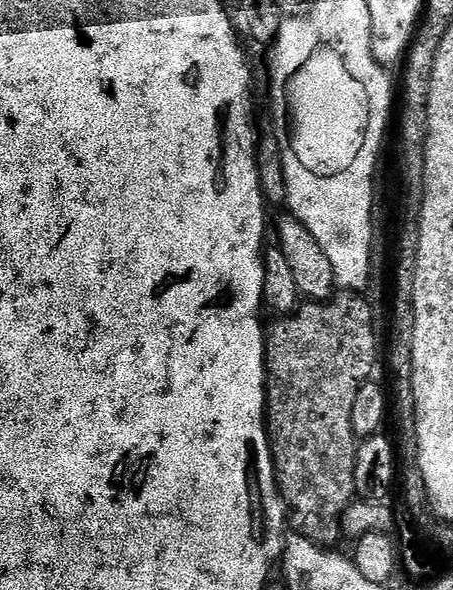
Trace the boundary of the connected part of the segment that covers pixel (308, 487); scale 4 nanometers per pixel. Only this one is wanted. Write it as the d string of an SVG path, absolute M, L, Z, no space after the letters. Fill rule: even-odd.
M339 292L326 302L304 301L291 314L284 314L274 319L275 323L265 330L267 339L267 436L271 439L271 458L275 462L275 478L279 482L279 492L283 496L283 504L287 507L287 521L290 529L298 537L308 538L324 548L334 547L335 541L341 538L341 519L345 508L351 505L356 497L354 486L354 464L357 437L353 430L353 404L356 403L357 392L368 382L375 370L375 361L380 360L379 342L375 339L375 314L369 303L359 292Z

